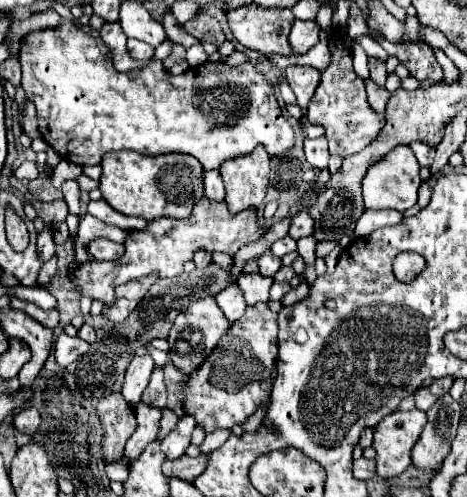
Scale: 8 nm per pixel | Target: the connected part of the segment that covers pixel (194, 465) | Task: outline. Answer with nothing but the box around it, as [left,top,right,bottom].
[167,453,209,481]

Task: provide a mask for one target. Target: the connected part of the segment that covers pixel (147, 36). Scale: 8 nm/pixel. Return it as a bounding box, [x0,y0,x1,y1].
[119,1,167,47]

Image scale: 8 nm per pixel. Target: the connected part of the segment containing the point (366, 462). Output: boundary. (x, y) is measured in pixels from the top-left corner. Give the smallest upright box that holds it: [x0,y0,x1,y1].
[353,457,375,479]

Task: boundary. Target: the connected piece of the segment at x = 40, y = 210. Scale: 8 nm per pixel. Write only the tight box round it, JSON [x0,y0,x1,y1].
[33,199,69,227]

